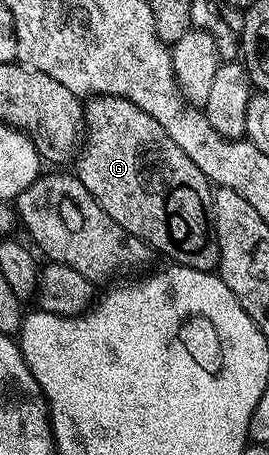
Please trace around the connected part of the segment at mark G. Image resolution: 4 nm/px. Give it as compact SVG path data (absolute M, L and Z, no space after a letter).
M94 95L84 104L83 110L85 126L83 142L75 159L75 174L83 189L95 197L99 209L103 209L103 213L107 213L107 217L132 238L141 239L154 252L170 255L174 264L213 271L221 262L217 231L213 227L214 188L199 165L195 165L195 161L167 137L163 125L159 125L155 117L143 113L143 109L123 97Z

